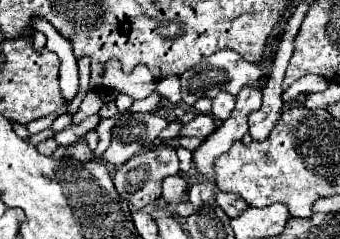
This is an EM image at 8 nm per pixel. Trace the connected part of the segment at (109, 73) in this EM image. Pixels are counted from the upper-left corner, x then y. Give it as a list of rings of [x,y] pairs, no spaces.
[[[110,61],[106,65],[104,73],[104,85],[116,89],[118,93],[124,93],[132,99],[144,99],[156,89],[156,81],[146,65],[138,65],[132,73],[122,73],[118,63]]]

